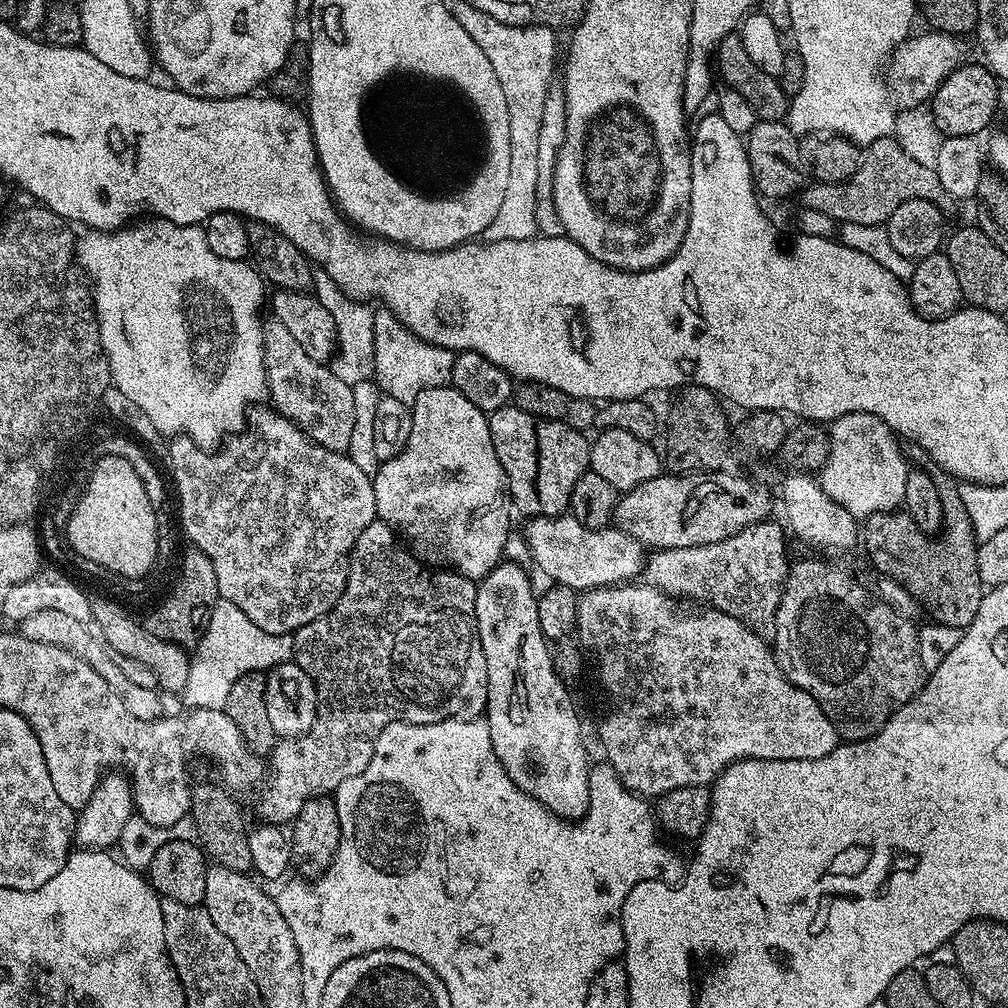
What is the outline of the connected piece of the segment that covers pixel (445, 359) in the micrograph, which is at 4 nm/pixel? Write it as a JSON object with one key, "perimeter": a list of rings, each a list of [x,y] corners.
{"perimeter":[[[373,311],[375,382],[383,395],[411,406],[424,390],[447,388],[452,382],[456,353],[418,338],[392,312]]]}

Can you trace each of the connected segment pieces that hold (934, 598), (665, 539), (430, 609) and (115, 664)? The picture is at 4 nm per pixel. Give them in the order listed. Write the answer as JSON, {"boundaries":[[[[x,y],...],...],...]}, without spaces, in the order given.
{"boundaries":[[[[929,463],[926,471],[938,486],[938,494],[944,511],[944,540],[936,540],[935,535],[923,532],[917,524],[910,519],[907,512],[897,510],[894,512],[879,512],[867,517],[862,524],[862,548],[868,551],[868,560],[881,573],[881,577],[898,582],[916,600],[921,609],[929,612],[931,619],[938,624],[961,629],[969,628],[974,622],[974,614],[978,614],[978,606],[982,606],[982,598],[986,585],[978,578],[978,558],[976,557],[977,539],[970,527],[970,518],[966,515],[966,506],[962,506],[960,484],[942,466]]],[[[728,470],[661,474],[650,478],[650,482],[642,482],[642,486],[634,486],[634,490],[623,493],[617,499],[614,524],[620,531],[630,534],[630,538],[634,538],[648,550],[689,548],[722,542],[738,534],[743,528],[748,528],[752,524],[761,524],[773,515],[771,512],[772,496],[762,485],[755,484],[744,476],[731,476]]],[[[378,518],[372,521],[358,538],[348,563],[348,581],[342,598],[325,614],[314,618],[306,626],[302,626],[293,635],[294,663],[302,666],[316,687],[316,721],[305,736],[284,738],[277,743],[270,753],[270,771],[263,785],[264,793],[260,796],[260,817],[265,824],[277,826],[287,825],[295,821],[309,796],[323,796],[335,793],[346,778],[362,774],[366,766],[370,766],[372,751],[376,745],[378,734],[387,724],[395,720],[405,720],[411,724],[433,724],[443,720],[475,720],[488,707],[488,671],[486,670],[486,654],[482,654],[482,642],[476,629],[476,586],[477,581],[468,580],[451,570],[437,570],[412,555],[411,551],[398,539],[391,526],[383,524]]],[[[38,610],[38,614],[30,614],[30,618],[19,621],[18,632],[19,635],[30,638],[34,642],[62,646],[62,650],[82,658],[82,662],[86,662],[90,666],[90,670],[94,670],[94,674],[98,674],[98,678],[102,678],[102,682],[106,682],[106,686],[110,686],[110,690],[114,690],[114,694],[118,694],[118,698],[122,698],[122,706],[126,706],[126,710],[130,710],[130,714],[134,714],[134,718],[158,720],[165,715],[166,709],[164,709],[163,702],[160,701],[161,693],[155,687],[147,688],[146,685],[131,680],[120,669],[121,661],[113,655],[108,645],[100,639],[99,635],[94,634],[89,625],[78,622],[78,618],[69,618],[68,615],[61,614],[59,610]]]]}

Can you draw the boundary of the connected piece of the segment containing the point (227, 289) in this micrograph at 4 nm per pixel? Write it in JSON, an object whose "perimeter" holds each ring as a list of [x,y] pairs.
{"perimeter":[[[144,218],[131,226],[117,228],[115,232],[88,230],[76,242],[76,258],[90,281],[92,299],[96,305],[96,321],[100,331],[102,350],[108,359],[111,383],[126,394],[154,422],[155,429],[164,437],[188,436],[199,448],[215,449],[229,434],[245,427],[250,406],[261,403],[269,395],[268,371],[264,368],[264,324],[260,320],[260,307],[265,307],[266,281],[251,263],[218,258],[206,243],[203,227],[194,224],[175,224],[159,218]]]}

